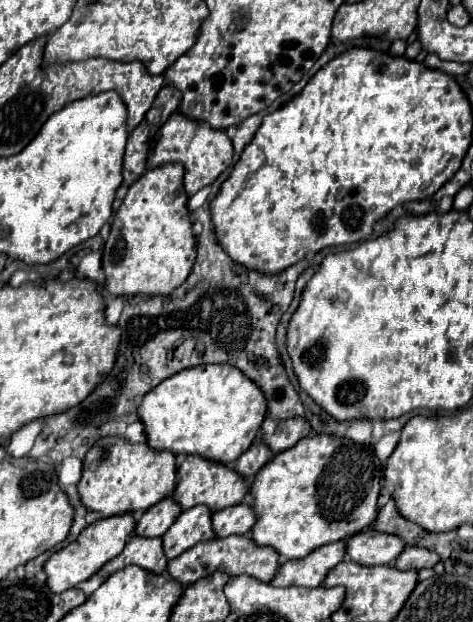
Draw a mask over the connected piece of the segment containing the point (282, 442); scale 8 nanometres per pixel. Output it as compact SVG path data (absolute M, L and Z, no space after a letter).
M290 418L278 424L274 434L262 434L264 444L268 444L268 448L272 448L274 454L294 446L300 438L310 434L310 424L302 418Z

